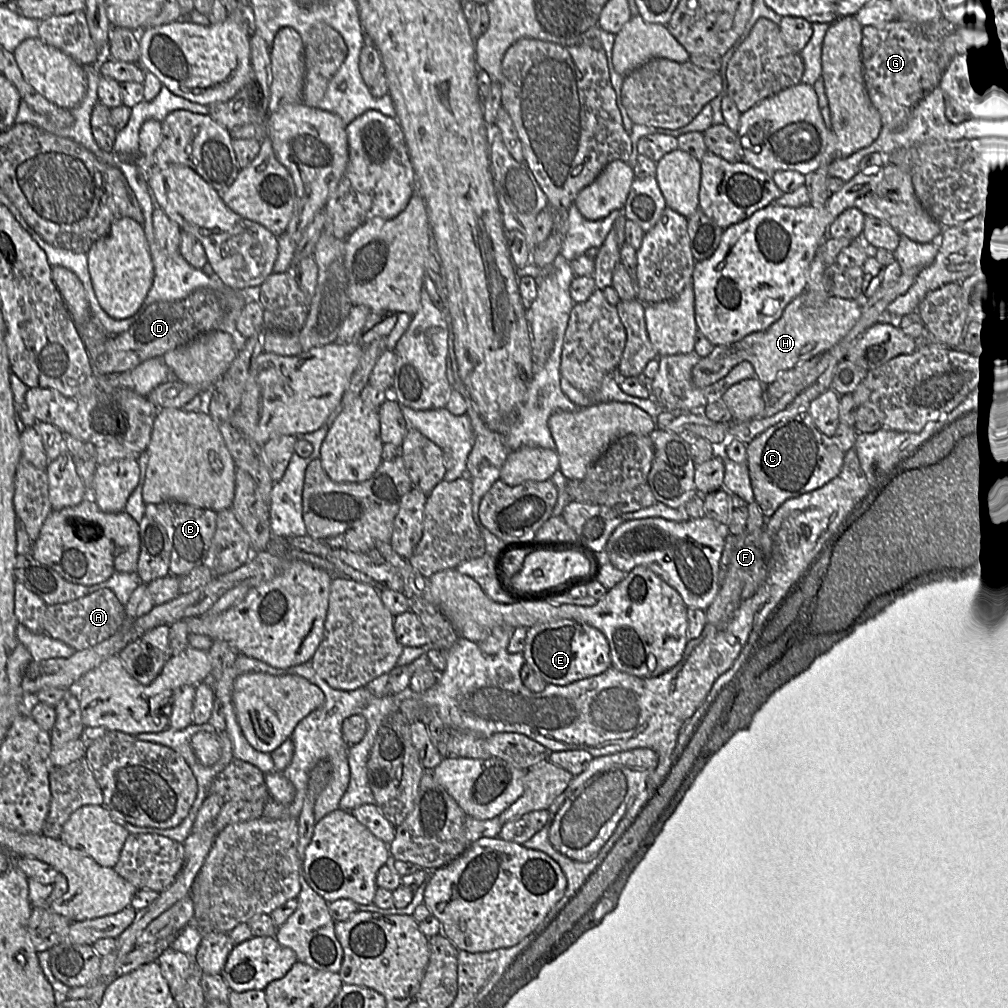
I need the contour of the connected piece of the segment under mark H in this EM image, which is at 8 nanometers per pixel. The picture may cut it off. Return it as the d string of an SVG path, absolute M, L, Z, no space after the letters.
M804 290L767 329L750 333L730 344L713 346L710 354L693 367L693 382L698 388L704 388L723 378L738 363L748 361L755 371L755 378L763 385L768 385L781 373L835 346L854 327L861 314L862 308L855 300L822 297Z

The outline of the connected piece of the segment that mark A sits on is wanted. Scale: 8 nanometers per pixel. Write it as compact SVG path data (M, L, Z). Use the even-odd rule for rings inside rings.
M103 588L66 603L47 605L44 632L64 642L75 651L81 651L113 636L121 629L125 618L125 607L111 590Z

